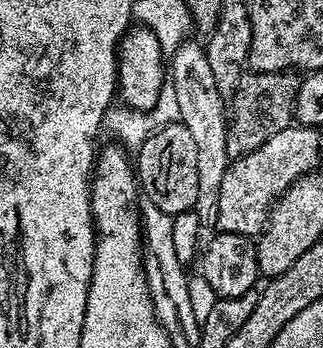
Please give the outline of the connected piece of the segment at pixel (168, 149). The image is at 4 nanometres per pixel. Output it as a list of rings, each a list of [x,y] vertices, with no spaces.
[[[181,122],[168,124],[166,128],[149,136],[135,152],[134,170],[143,198],[153,203],[158,209],[162,209],[162,213],[174,216],[193,210],[195,202],[198,201],[197,146],[194,145],[193,136]]]

